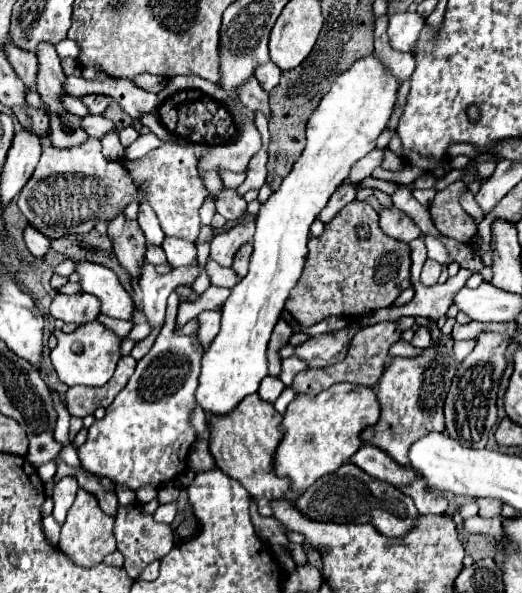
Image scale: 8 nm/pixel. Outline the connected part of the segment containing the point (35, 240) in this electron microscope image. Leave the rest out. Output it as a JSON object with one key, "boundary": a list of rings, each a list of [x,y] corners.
{"boundary":[[[26,224],[26,228],[24,228],[24,244],[32,252],[32,256],[42,258],[48,252],[50,240],[44,234],[40,234],[38,230],[32,230],[32,226]]]}

